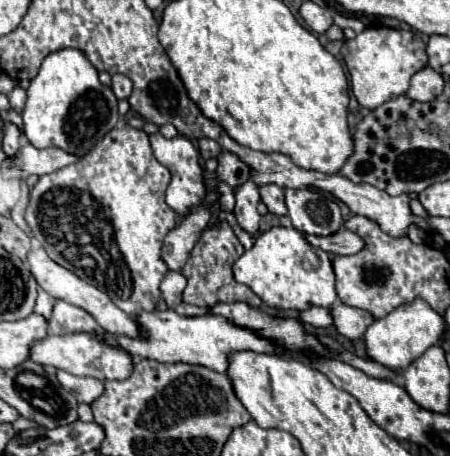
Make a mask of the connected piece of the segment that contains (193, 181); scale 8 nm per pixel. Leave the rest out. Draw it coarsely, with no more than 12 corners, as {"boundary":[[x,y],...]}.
{"boundary":[[150,136],[172,174],[166,204],[188,214],[204,198],[198,149],[186,136]]}

